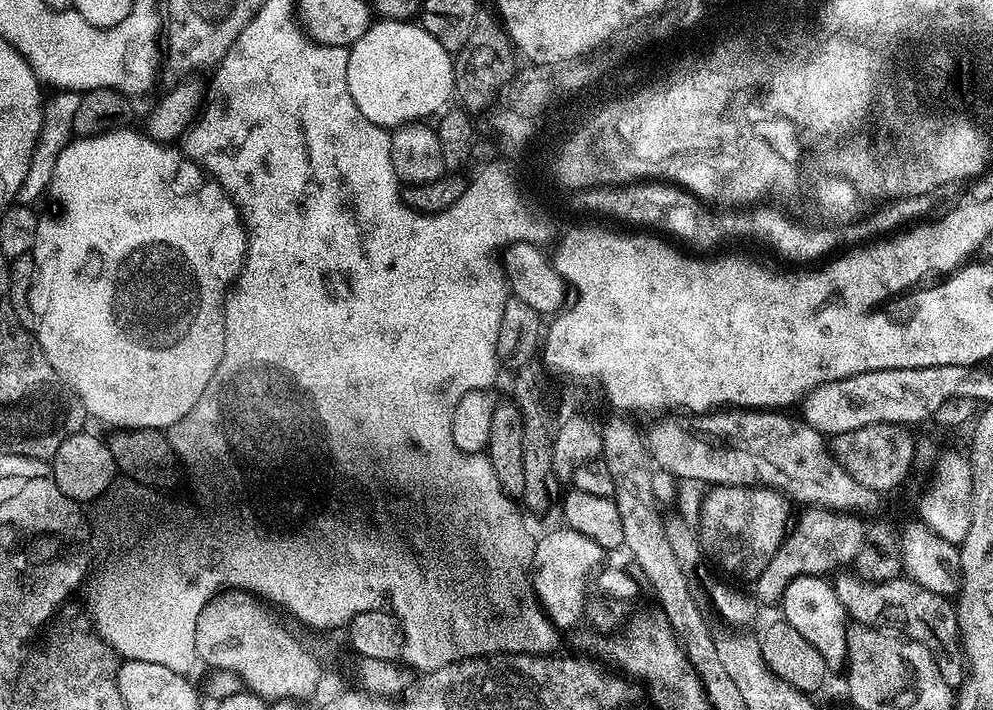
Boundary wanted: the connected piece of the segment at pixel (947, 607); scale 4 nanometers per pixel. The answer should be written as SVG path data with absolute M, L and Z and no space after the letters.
M844 570L840 574L841 576L834 580L834 587L842 606L853 621L860 624L891 626L903 632L909 640L917 640L919 644L926 646L926 650L930 650L938 666L938 674L946 678L953 690L959 689L966 675L965 653L957 609L952 600L947 600L947 595L930 590L911 578L865 579L852 570Z

